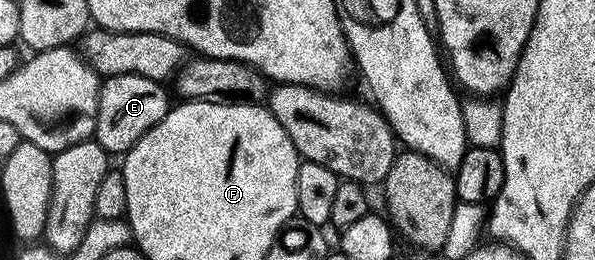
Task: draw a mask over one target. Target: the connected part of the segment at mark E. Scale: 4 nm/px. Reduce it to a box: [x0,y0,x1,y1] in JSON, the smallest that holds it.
[94,74,169,155]

